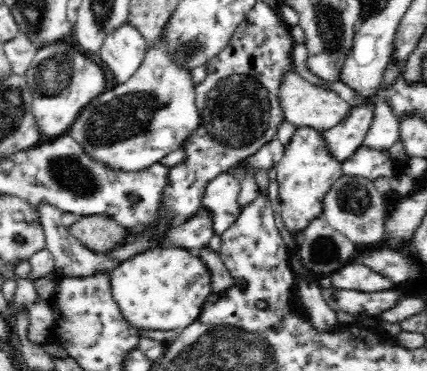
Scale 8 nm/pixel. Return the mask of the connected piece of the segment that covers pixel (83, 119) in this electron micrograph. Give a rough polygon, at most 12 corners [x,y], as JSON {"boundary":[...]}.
{"boundary":[[159,37],[67,136],[136,172],[201,121],[195,85]]}

